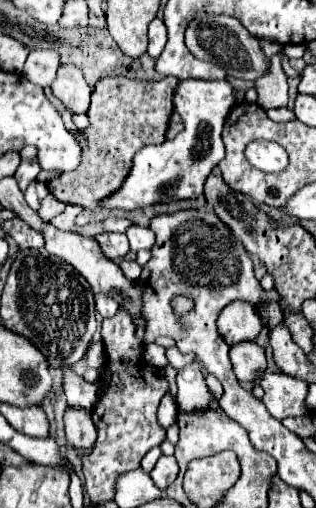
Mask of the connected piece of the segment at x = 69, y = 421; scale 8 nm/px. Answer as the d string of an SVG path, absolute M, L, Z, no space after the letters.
M68 406L64 412L64 426L66 426L66 442L74 446L78 454L90 452L96 438L90 412L78 406Z

